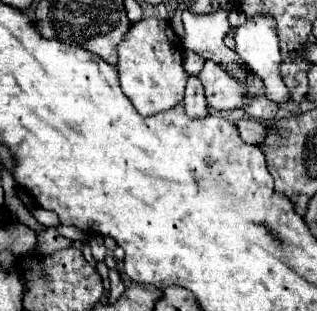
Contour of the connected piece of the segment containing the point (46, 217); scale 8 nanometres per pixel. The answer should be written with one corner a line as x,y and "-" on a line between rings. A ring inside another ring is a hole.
30,207
30,213
32,213
42,225
48,225
48,227
60,225
60,219
58,219
56,213
52,213
52,211
46,211
46,209
42,209
42,207

